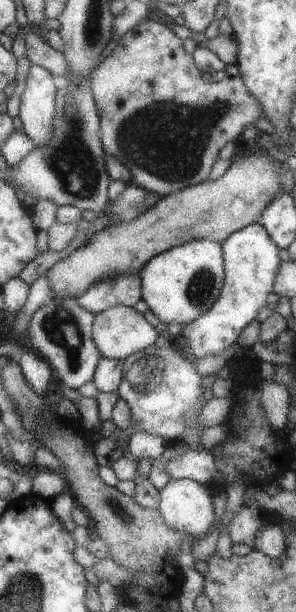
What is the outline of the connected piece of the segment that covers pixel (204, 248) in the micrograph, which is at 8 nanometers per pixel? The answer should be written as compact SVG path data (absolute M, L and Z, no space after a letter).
M192 240L162 252L142 270L144 300L150 310L169 327L182 328L206 315L221 298L226 286L224 243Z

